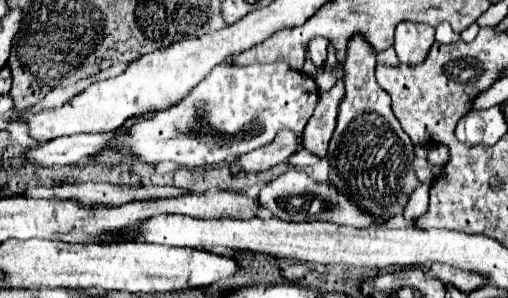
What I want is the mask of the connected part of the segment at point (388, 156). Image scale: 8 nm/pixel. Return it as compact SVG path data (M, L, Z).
M355 33L349 39L345 63L341 65L345 73L345 97L339 105L337 127L329 143L327 159L331 165L331 185L351 201L357 201L365 213L389 221L397 213L403 213L409 195L421 181L415 175L415 145L393 115L389 95L375 81L375 57L375 51L361 33Z

